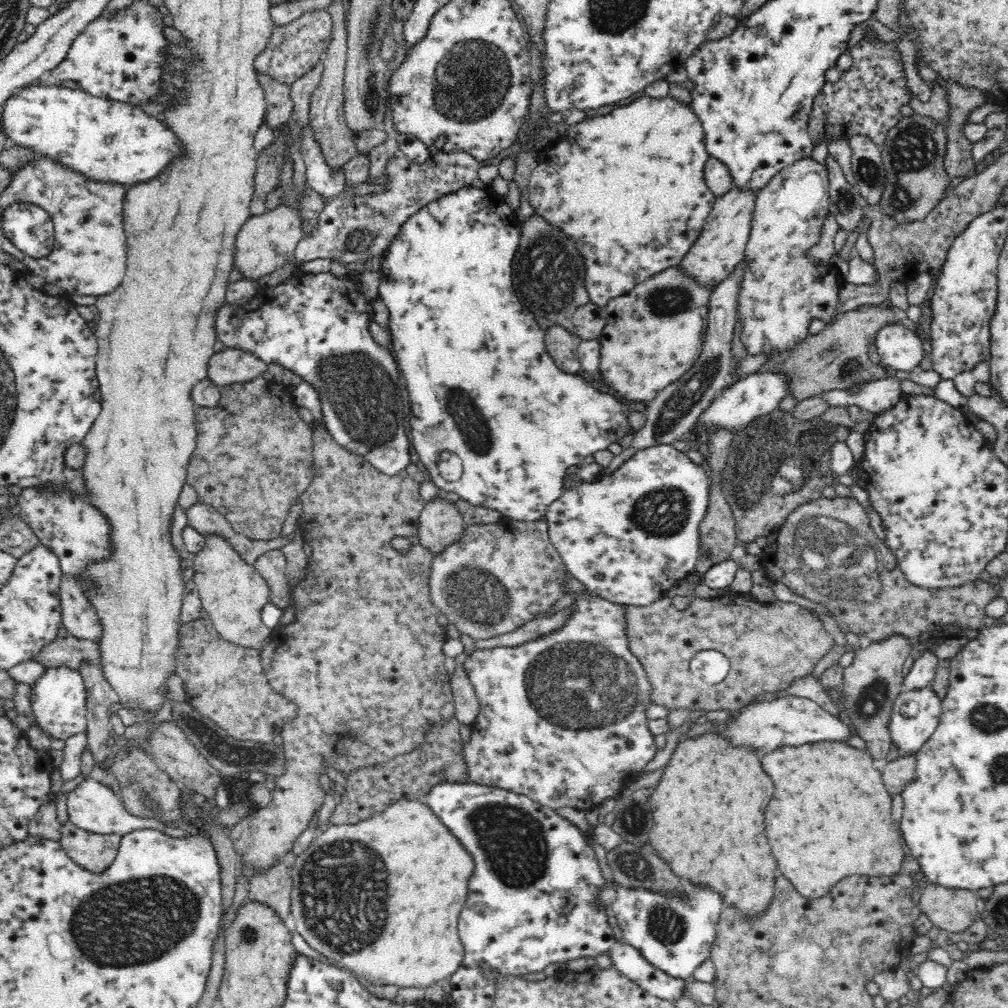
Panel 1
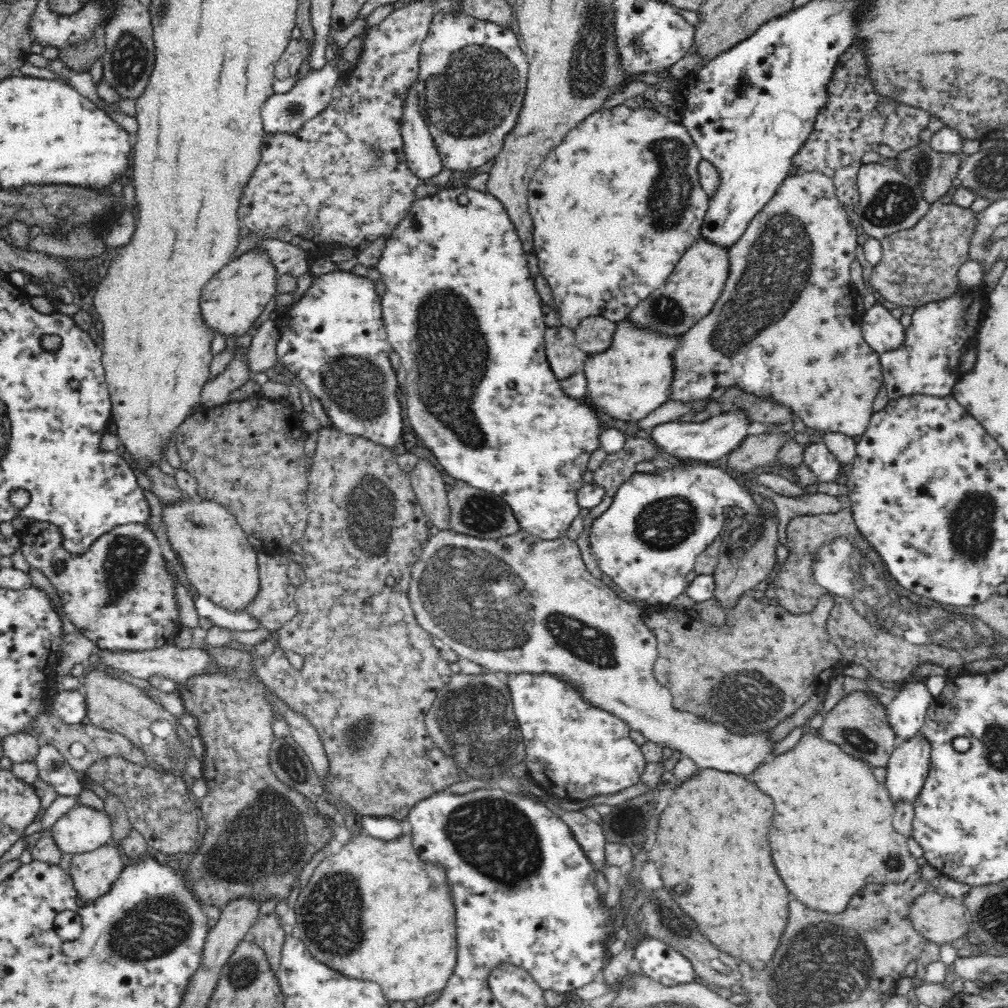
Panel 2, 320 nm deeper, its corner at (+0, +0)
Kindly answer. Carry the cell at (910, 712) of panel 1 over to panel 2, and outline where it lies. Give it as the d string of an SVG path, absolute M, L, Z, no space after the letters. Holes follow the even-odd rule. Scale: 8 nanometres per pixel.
M921 731L904 740L898 740L894 750L890 753L887 762L886 786L889 790L892 802L898 799L913 802L915 796L924 784L924 779L930 770L932 745L930 739Z

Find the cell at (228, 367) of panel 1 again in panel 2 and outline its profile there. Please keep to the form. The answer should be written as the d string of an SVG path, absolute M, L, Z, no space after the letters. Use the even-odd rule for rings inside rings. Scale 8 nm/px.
M268 319L260 324L252 336L252 342L243 354L247 362L249 372L269 372L272 373L278 369L278 360L276 356L276 345L279 339L279 327L277 322Z

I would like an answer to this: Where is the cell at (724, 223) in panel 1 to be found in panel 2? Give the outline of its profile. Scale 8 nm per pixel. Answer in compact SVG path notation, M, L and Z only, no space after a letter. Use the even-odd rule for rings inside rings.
M701 237L677 262L677 268L646 300L629 314L642 327L653 327L667 335L681 335L706 316L726 286L730 272L729 248Z

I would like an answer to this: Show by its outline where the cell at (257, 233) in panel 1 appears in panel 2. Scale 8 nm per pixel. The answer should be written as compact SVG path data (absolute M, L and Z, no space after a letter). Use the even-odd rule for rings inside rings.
M256 247L233 258L206 284L201 294L201 311L214 333L227 337L247 334L272 297L280 274L268 250Z

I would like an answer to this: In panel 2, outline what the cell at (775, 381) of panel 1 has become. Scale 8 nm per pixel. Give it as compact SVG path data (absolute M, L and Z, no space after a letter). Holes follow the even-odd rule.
M746 409L716 410L713 416L702 422L676 420L659 424L653 428L651 436L664 452L668 452L676 458L706 463L712 460L722 460L729 453L738 450L739 446L742 446L742 442L749 436L752 423Z

